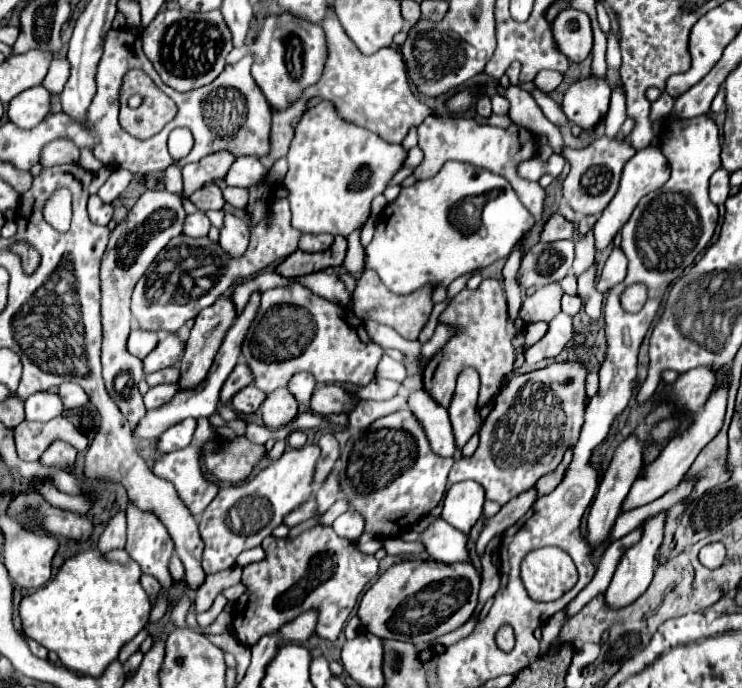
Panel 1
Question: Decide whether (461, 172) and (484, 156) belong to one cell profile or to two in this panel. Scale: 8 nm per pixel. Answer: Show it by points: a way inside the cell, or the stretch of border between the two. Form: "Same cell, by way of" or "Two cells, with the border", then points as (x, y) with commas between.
Two cells, with the border (419, 180), (429, 179), (437, 175), (446, 161), (463, 161), (472, 163), (476, 167), (487, 169), (507, 179), (519, 199)

